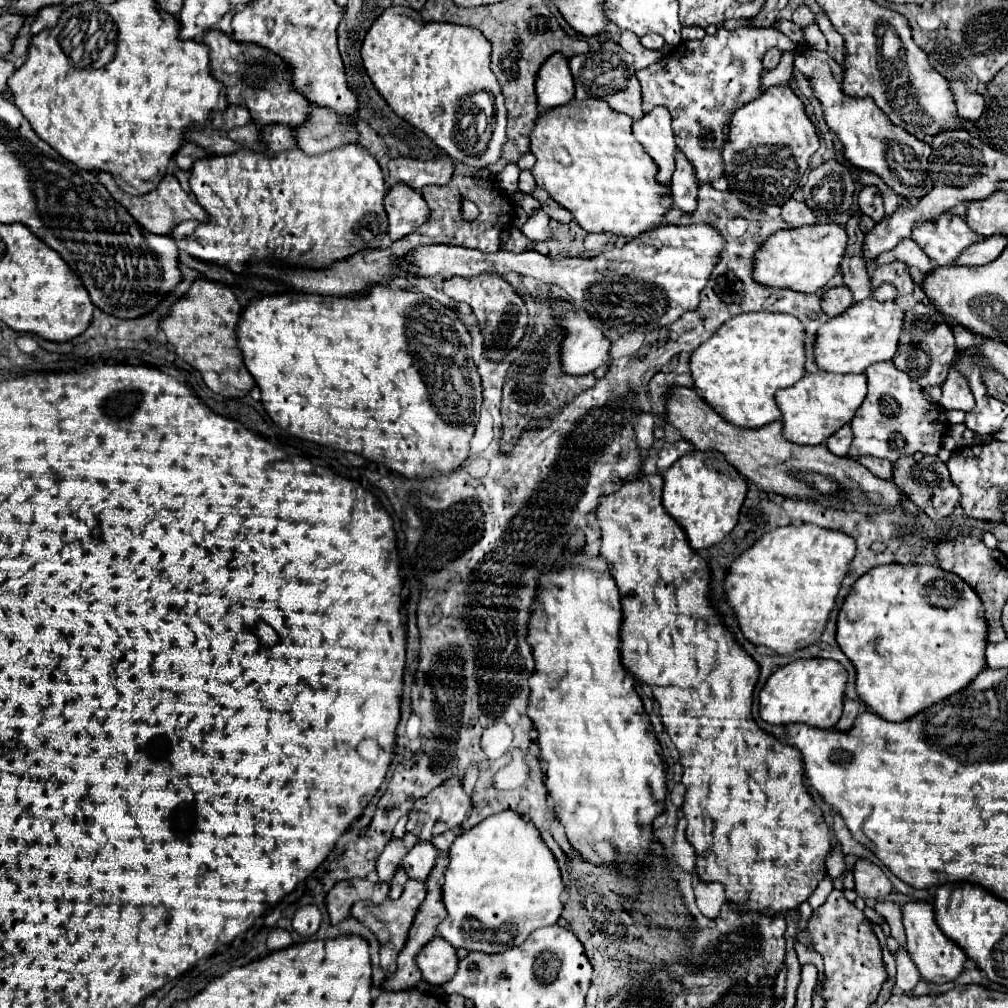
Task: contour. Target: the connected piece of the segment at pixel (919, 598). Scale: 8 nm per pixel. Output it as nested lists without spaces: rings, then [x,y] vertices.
[[[887,564],[863,574],[839,610],[835,638],[857,670],[855,688],[859,698],[871,712],[889,722],[907,720],[907,716],[921,712],[927,704],[945,700],[985,668],[983,648],[987,646],[987,622],[983,604],[969,584],[937,566]]]

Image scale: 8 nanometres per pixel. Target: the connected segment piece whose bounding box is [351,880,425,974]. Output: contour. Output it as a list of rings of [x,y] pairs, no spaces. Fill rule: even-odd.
[[[407,880],[405,890],[401,894],[399,900],[385,900],[383,904],[375,906],[375,904],[367,904],[367,902],[357,902],[351,908],[351,916],[355,916],[355,920],[359,920],[363,926],[367,926],[379,940],[379,956],[381,956],[381,968],[391,974],[395,972],[395,958],[401,952],[405,940],[407,940],[407,932],[413,924],[415,912],[419,908],[419,904],[423,902],[425,896],[425,882],[417,882],[417,880]],[[355,910],[355,914],[353,914]]]

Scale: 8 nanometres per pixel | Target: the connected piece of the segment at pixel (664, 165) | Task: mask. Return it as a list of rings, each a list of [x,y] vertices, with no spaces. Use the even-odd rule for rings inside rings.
[[[653,108],[633,124],[635,138],[643,144],[645,152],[655,160],[659,172],[657,182],[669,186],[675,170],[675,134],[671,128],[671,114],[665,108]]]

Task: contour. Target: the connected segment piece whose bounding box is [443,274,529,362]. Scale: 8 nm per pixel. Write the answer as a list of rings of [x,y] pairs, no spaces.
[[[481,274],[481,276],[453,276],[445,280],[443,292],[457,302],[467,302],[471,312],[477,318],[477,326],[483,334],[483,346],[487,350],[487,358],[499,362],[499,352],[509,352],[519,346],[525,330],[529,326],[529,314],[523,300],[517,296],[513,286],[499,274]]]

